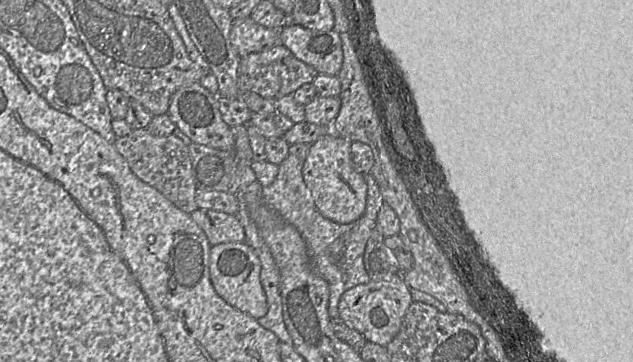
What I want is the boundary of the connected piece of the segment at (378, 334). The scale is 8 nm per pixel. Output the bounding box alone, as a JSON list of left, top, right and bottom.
[338,274,413,346]

